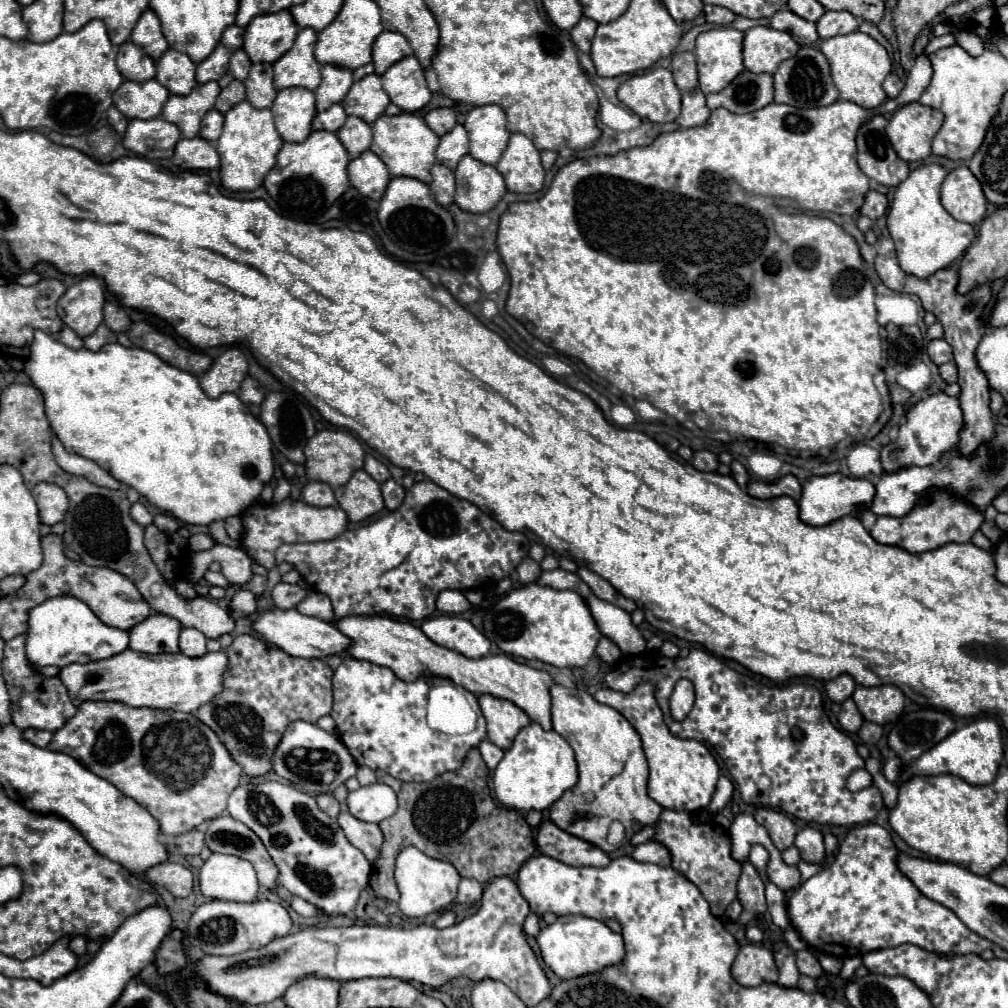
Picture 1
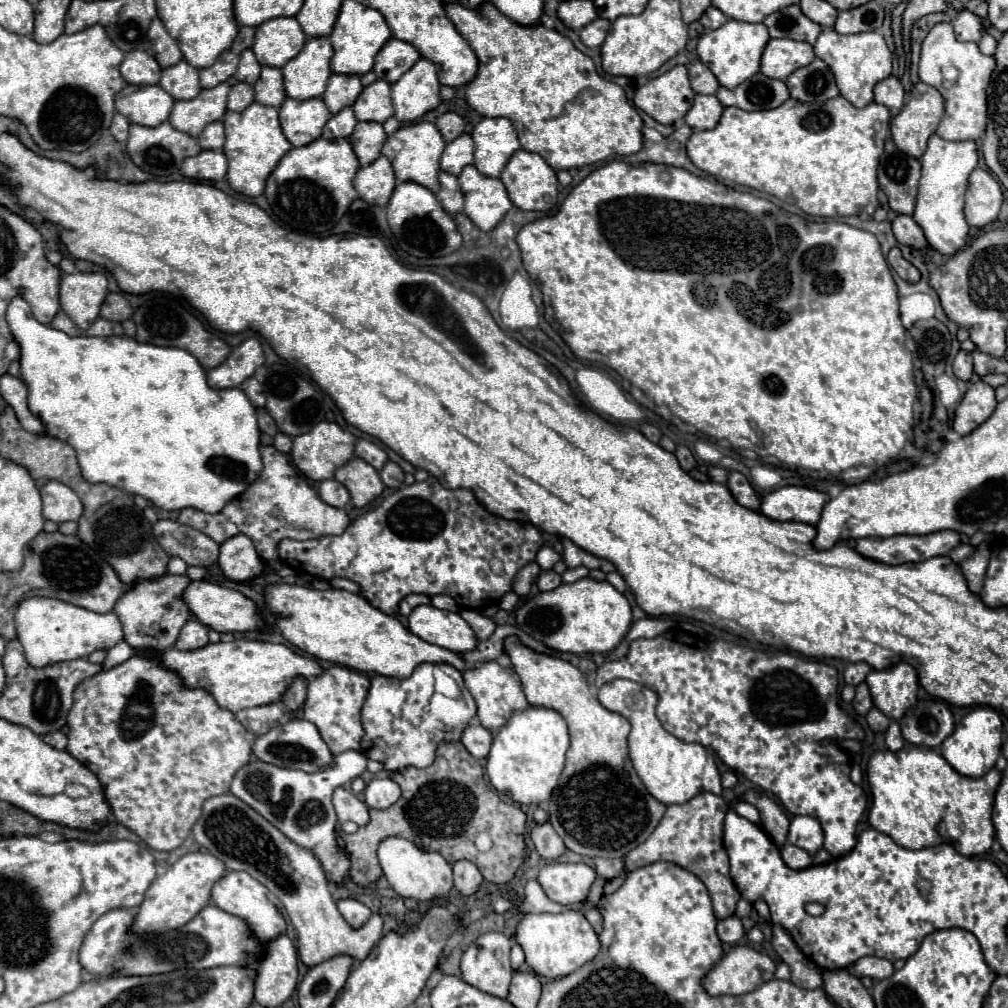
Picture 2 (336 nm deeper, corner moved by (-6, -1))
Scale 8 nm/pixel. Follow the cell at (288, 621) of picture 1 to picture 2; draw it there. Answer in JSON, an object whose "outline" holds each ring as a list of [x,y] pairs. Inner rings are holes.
{"outline":[[[196,580],[190,582],[190,586],[186,586],[186,594],[182,594],[186,606],[192,610],[192,614],[206,624],[208,628],[216,630],[216,632],[246,632],[246,630],[256,630],[264,626],[264,620],[256,608],[256,604],[252,600],[248,600],[244,594],[232,590],[232,588],[224,588],[220,584],[208,582],[208,580]]]}

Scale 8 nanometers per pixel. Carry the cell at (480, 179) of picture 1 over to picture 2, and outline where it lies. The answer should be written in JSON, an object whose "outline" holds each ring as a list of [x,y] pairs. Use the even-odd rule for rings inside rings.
{"outline":[[[466,166],[458,182],[466,198],[464,212],[480,230],[492,230],[512,208],[502,180],[482,176],[476,166]]]}

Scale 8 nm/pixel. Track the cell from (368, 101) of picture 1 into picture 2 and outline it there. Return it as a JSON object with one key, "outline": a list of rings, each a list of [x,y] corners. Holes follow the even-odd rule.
{"outline":[[[376,80],[362,90],[354,102],[354,114],[360,122],[384,122],[394,116],[390,100],[390,84],[386,80]]]}

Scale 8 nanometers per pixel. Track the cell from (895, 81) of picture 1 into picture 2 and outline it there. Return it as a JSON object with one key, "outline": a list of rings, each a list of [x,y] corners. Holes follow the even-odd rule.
{"outline":[[[894,76],[878,82],[878,86],[874,86],[874,102],[886,106],[886,108],[902,108],[904,106],[904,88],[900,84],[900,80],[896,80]]]}

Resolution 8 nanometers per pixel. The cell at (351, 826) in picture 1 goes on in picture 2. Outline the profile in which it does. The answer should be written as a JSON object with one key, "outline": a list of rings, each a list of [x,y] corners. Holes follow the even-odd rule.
{"outline":[[[342,786],[334,790],[332,804],[334,804],[334,810],[336,810],[338,822],[352,820],[352,822],[356,822],[358,826],[364,826],[364,824],[370,820],[366,804],[360,802],[350,790],[346,790],[346,788],[342,788]]]}

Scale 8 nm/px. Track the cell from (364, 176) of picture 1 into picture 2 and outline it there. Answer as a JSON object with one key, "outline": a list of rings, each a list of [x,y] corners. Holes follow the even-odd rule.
{"outline":[[[380,156],[376,162],[360,168],[354,176],[354,188],[358,196],[370,206],[386,206],[394,186],[396,176],[386,156]]]}

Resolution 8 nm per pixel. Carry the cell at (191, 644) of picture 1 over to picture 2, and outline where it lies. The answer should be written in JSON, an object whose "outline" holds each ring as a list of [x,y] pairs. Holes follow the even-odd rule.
{"outline":[[[188,620],[182,626],[180,636],[178,636],[174,646],[178,650],[196,650],[196,648],[202,648],[206,644],[208,644],[208,628],[198,620]]]}

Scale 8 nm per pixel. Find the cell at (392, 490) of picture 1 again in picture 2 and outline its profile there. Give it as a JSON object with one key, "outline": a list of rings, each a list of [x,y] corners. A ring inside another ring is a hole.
{"outline":[[[388,460],[386,466],[382,466],[382,470],[380,470],[380,478],[388,488],[400,488],[404,482],[404,472],[396,462]]]}

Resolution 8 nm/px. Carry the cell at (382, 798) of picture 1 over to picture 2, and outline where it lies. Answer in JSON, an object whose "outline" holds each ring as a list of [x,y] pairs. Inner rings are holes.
{"outline":[[[374,778],[366,786],[364,796],[366,796],[364,802],[366,802],[368,808],[384,810],[384,808],[392,806],[400,798],[400,786],[392,778]]]}

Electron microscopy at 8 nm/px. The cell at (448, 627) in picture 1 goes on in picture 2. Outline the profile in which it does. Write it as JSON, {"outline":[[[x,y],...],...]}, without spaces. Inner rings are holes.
{"outline":[[[422,604],[408,616],[408,630],[440,648],[452,652],[470,652],[476,648],[476,636],[468,622],[458,612],[438,610],[434,606]]]}

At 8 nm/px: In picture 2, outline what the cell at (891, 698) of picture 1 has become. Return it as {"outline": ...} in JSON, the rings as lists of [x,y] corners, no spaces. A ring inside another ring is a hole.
{"outline":[[[908,662],[894,664],[884,670],[872,670],[866,678],[874,706],[888,718],[898,720],[916,702],[918,674]]]}

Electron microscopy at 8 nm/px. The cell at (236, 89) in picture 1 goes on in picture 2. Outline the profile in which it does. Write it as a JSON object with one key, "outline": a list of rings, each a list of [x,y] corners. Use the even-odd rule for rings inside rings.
{"outline":[[[238,82],[236,86],[232,86],[230,94],[228,94],[228,110],[232,112],[242,112],[246,110],[250,104],[254,102],[254,88],[250,84]]]}

